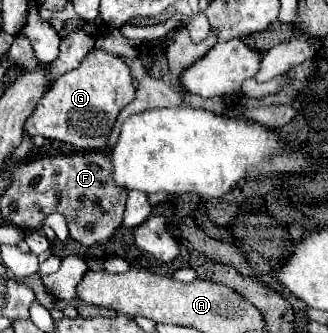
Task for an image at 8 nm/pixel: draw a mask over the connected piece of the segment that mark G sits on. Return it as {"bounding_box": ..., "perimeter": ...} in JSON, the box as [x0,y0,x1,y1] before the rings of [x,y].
{"bounding_box":[24,50,134,150],"perimeter":[[[90,50],[76,70],[60,76],[46,90],[36,110],[26,120],[24,130],[32,136],[40,134],[84,150],[104,148],[118,112],[134,100],[134,92],[130,70],[122,58],[102,50]]]}

